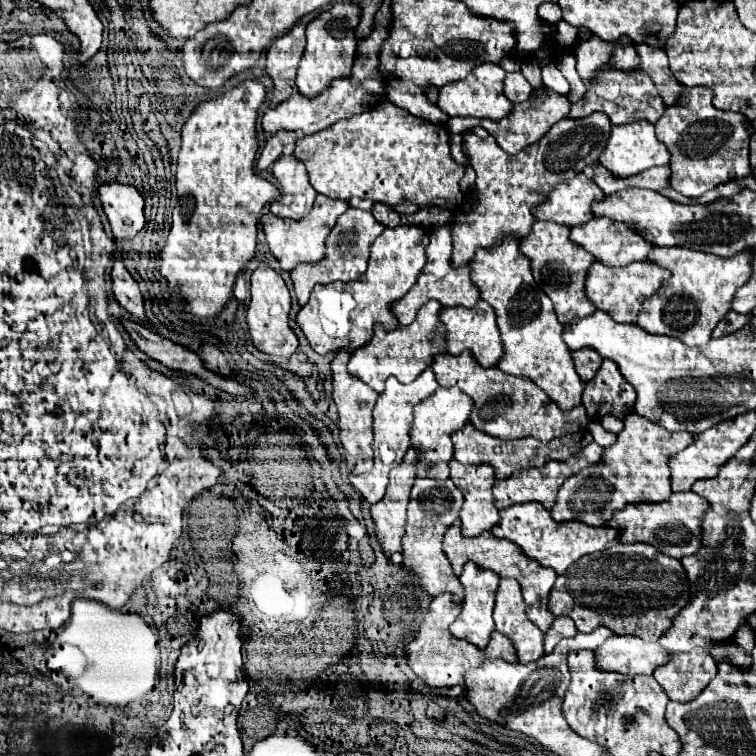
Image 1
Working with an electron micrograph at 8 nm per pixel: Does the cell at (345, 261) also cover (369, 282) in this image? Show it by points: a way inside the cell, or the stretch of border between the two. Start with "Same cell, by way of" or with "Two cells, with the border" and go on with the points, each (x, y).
Two cells, with the border (315, 287), (317, 284), (325, 285), (338, 281), (352, 282), (357, 280), (361, 274), (366, 272), (371, 244), (378, 237)

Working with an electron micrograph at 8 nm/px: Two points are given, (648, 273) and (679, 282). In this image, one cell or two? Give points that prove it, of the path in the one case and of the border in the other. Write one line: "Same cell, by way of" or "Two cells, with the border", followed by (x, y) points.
Two cells, with the border (635, 325), (645, 300), (653, 296), (665, 283), (665, 280), (671, 277), (670, 270), (646, 259)

